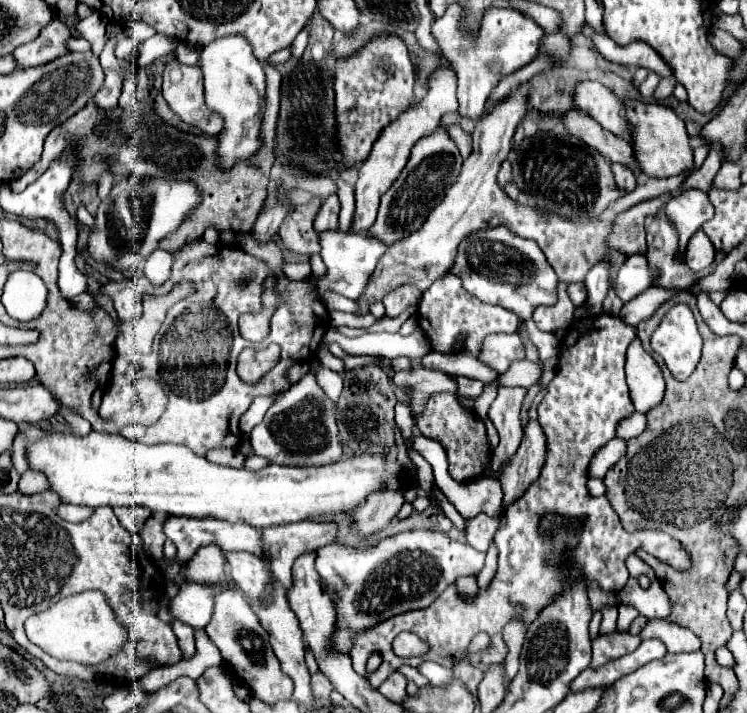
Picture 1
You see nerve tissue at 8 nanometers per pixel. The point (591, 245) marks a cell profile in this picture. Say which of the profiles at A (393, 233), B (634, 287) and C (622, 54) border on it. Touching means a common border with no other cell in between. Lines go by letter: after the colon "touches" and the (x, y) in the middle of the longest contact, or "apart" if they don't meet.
A: touches (433, 207)
B: touches (614, 280)
C: apart

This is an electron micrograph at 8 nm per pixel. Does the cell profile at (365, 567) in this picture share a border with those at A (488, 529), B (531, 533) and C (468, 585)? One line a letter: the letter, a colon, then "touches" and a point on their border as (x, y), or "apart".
A: touches (473, 547)
B: touches (395, 615)
C: touches (465, 576)

